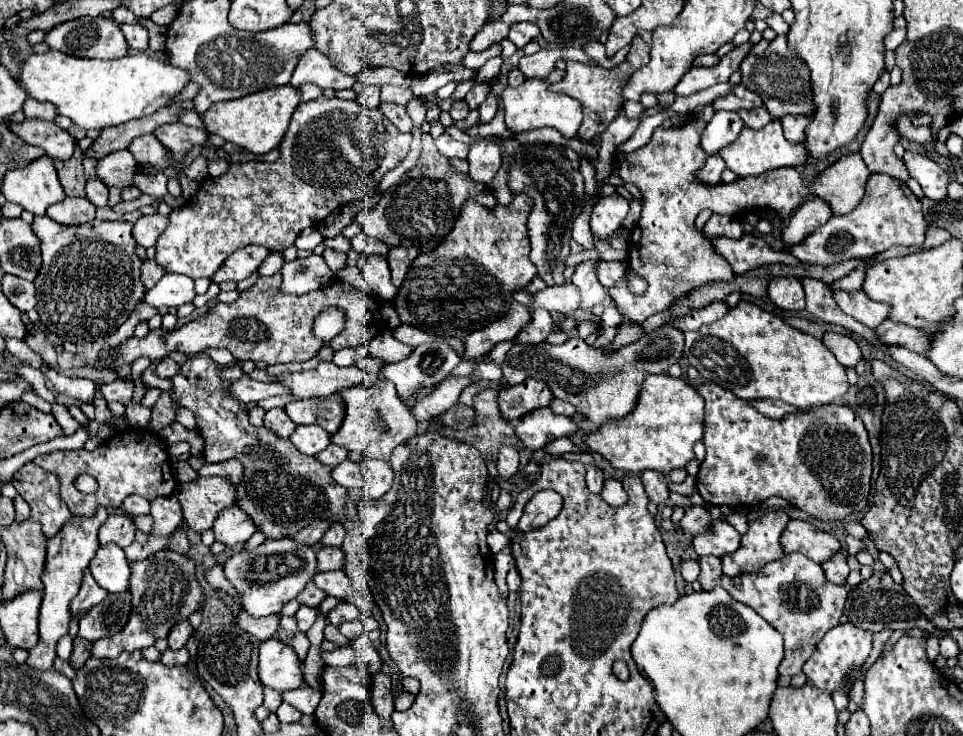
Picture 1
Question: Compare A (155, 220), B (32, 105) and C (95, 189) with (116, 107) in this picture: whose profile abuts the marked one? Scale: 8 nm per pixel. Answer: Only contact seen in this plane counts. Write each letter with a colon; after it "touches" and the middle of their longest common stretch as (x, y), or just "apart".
A: apart
B: touches (44, 101)
C: apart

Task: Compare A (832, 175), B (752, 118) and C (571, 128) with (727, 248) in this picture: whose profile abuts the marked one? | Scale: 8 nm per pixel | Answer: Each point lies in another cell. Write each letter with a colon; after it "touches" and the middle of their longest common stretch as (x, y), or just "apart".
A: touches (722, 256)
B: apart
C: apart

